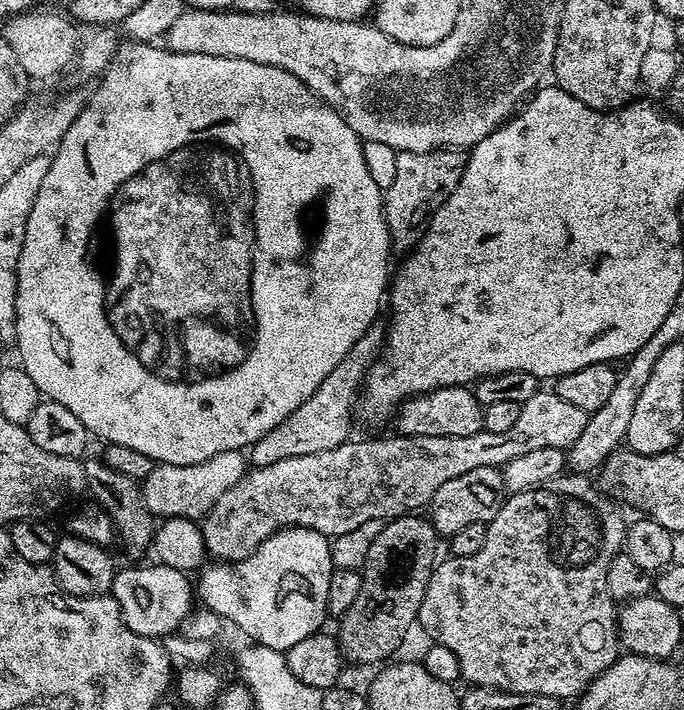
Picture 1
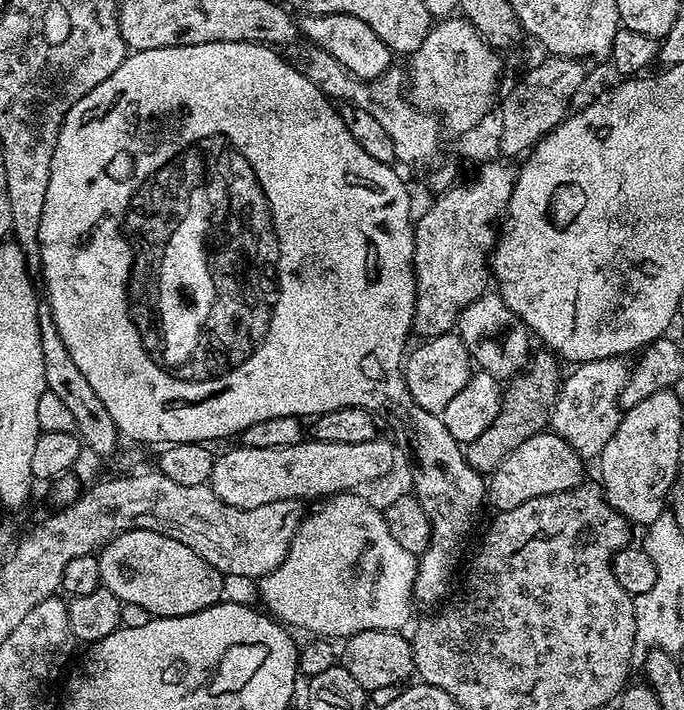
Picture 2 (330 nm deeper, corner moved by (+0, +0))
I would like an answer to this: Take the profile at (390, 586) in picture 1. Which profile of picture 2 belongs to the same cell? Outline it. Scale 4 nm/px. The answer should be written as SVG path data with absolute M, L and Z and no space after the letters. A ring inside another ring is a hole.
M540 350L531 357L523 371L507 381L500 398L498 418L494 418L485 432L478 434L478 438L464 448L464 457L475 472L491 474L510 453L522 446L522 442L526 442L526 438L534 438L549 427L556 400L560 397L560 367L561 361L551 351Z

